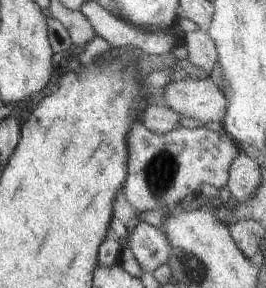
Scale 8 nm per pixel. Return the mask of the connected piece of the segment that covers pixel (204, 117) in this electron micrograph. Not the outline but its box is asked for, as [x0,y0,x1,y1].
[162,78,228,125]

